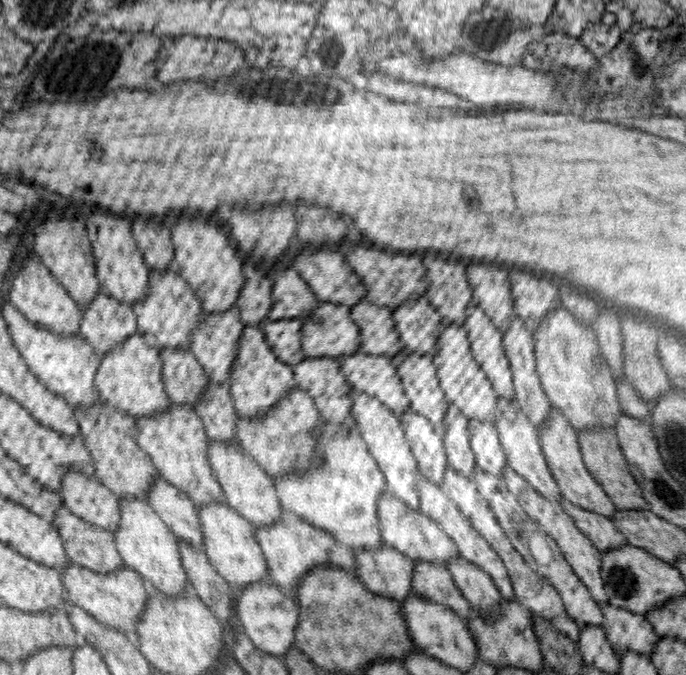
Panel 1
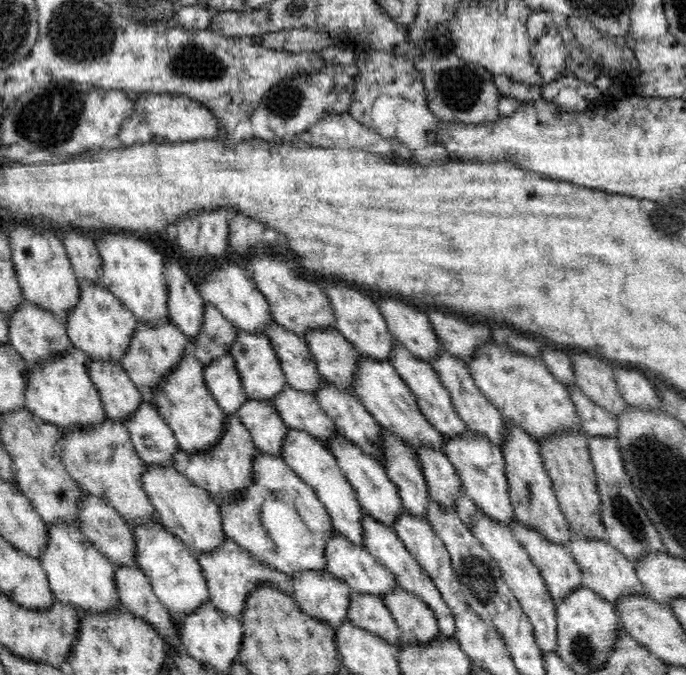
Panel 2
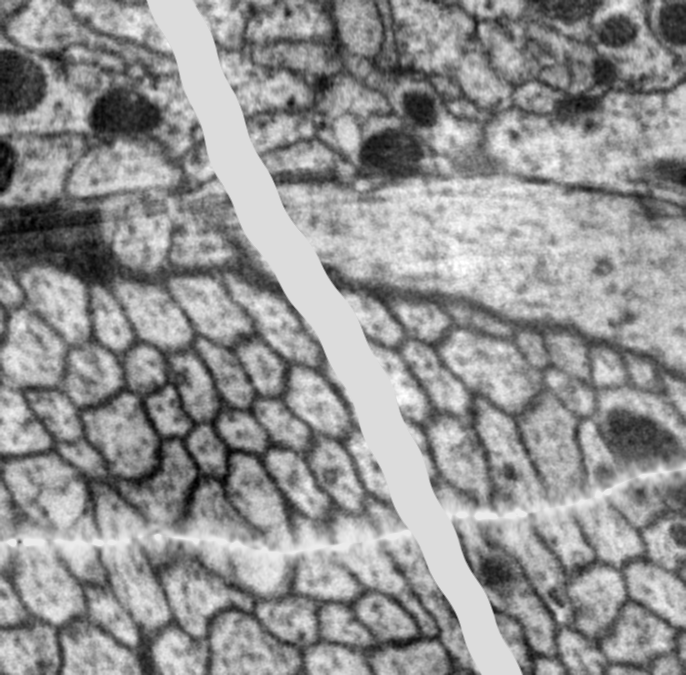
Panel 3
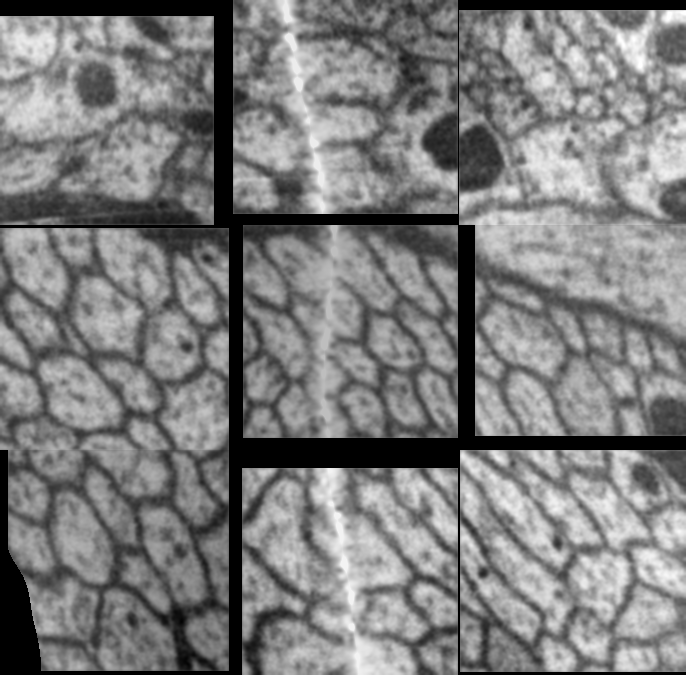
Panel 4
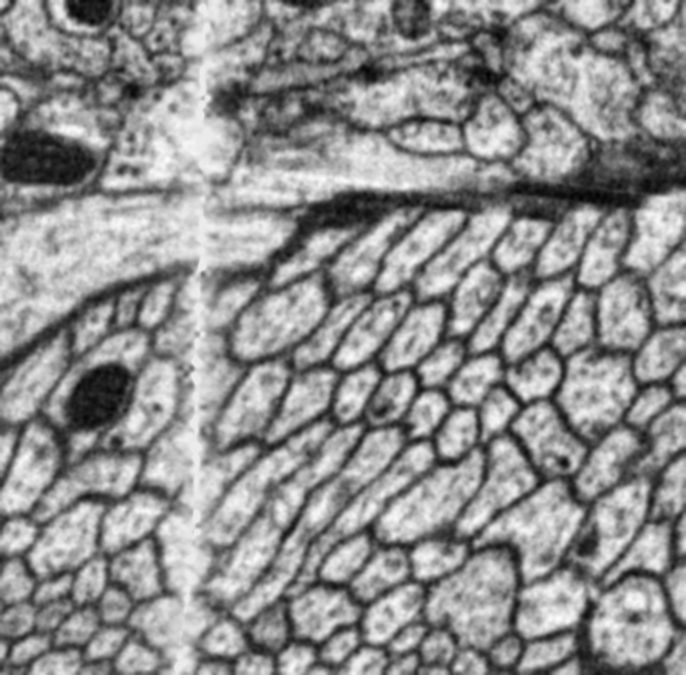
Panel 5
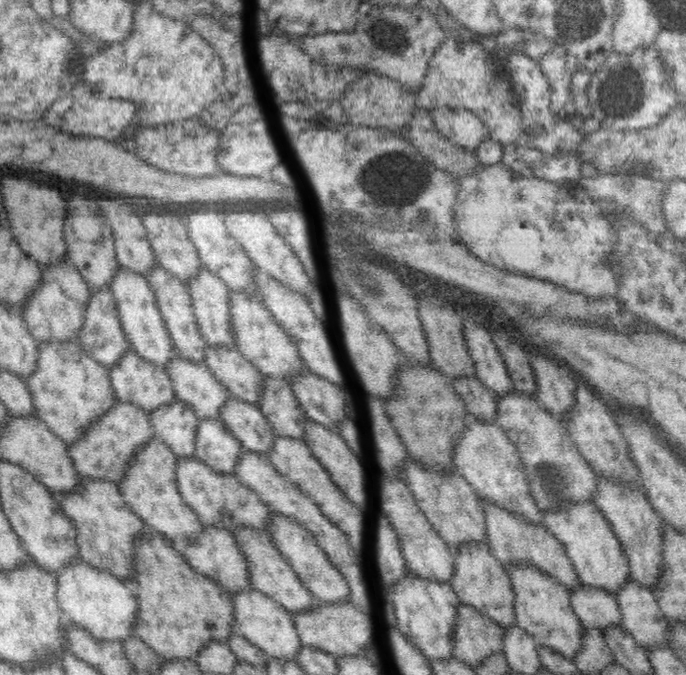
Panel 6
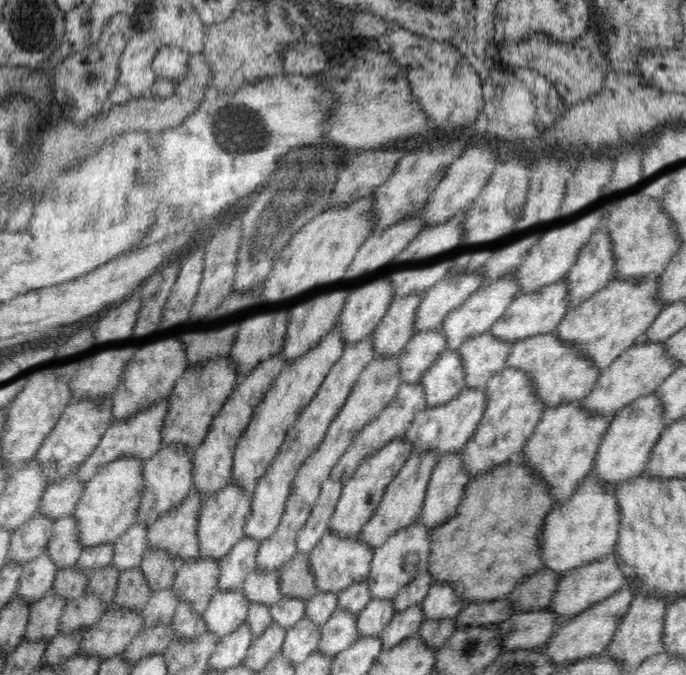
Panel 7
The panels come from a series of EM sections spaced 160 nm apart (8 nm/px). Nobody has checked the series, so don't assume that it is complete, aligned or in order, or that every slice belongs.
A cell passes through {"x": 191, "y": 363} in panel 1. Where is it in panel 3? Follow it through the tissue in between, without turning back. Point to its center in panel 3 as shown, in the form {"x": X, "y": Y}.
{"x": 55, "y": 409}

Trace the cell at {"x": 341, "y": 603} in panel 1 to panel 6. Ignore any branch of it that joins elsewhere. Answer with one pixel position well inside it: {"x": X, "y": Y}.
{"x": 181, "y": 612}

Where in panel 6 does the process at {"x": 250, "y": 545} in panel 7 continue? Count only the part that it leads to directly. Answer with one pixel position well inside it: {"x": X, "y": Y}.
{"x": 415, "y": 668}

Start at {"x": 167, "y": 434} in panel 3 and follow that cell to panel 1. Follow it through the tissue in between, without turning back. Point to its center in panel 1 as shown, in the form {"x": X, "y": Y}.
{"x": 283, "y": 334}

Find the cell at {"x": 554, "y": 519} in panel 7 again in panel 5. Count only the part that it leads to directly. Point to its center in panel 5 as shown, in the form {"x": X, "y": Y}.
{"x": 556, "y": 604}

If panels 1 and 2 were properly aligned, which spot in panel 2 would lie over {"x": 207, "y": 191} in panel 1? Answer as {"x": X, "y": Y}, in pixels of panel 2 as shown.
{"x": 154, "y": 231}

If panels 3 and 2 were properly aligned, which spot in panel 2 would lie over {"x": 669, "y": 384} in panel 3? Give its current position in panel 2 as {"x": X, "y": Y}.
{"x": 670, "y": 394}

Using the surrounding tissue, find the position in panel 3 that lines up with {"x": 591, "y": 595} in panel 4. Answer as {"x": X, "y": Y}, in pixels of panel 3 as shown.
{"x": 560, "y": 596}

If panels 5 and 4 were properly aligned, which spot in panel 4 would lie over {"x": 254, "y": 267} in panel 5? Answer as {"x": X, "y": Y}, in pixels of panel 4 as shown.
{"x": 527, "y": 266}

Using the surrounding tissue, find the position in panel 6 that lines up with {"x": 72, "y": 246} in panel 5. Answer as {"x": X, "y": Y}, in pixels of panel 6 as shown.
{"x": 607, "y": 339}

